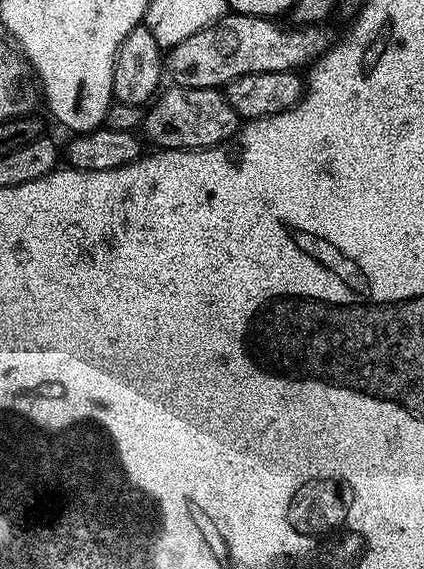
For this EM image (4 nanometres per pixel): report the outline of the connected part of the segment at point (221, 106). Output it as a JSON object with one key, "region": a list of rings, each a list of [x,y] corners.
{"region":[[[168,85],[143,112],[142,135],[156,149],[198,151],[201,147],[216,147],[220,143],[227,143],[235,136],[241,123],[241,118],[229,105],[223,90],[214,87]]]}

